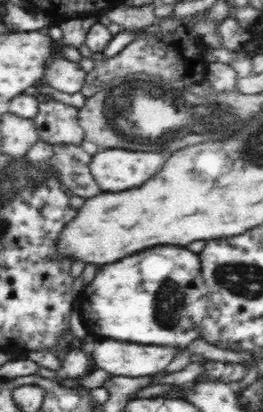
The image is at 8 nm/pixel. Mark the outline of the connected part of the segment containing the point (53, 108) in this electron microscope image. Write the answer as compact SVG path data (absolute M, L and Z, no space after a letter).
M39 99L39 113L34 117L34 124L39 139L51 145L79 146L84 140L84 131L78 122L78 109L55 99Z

